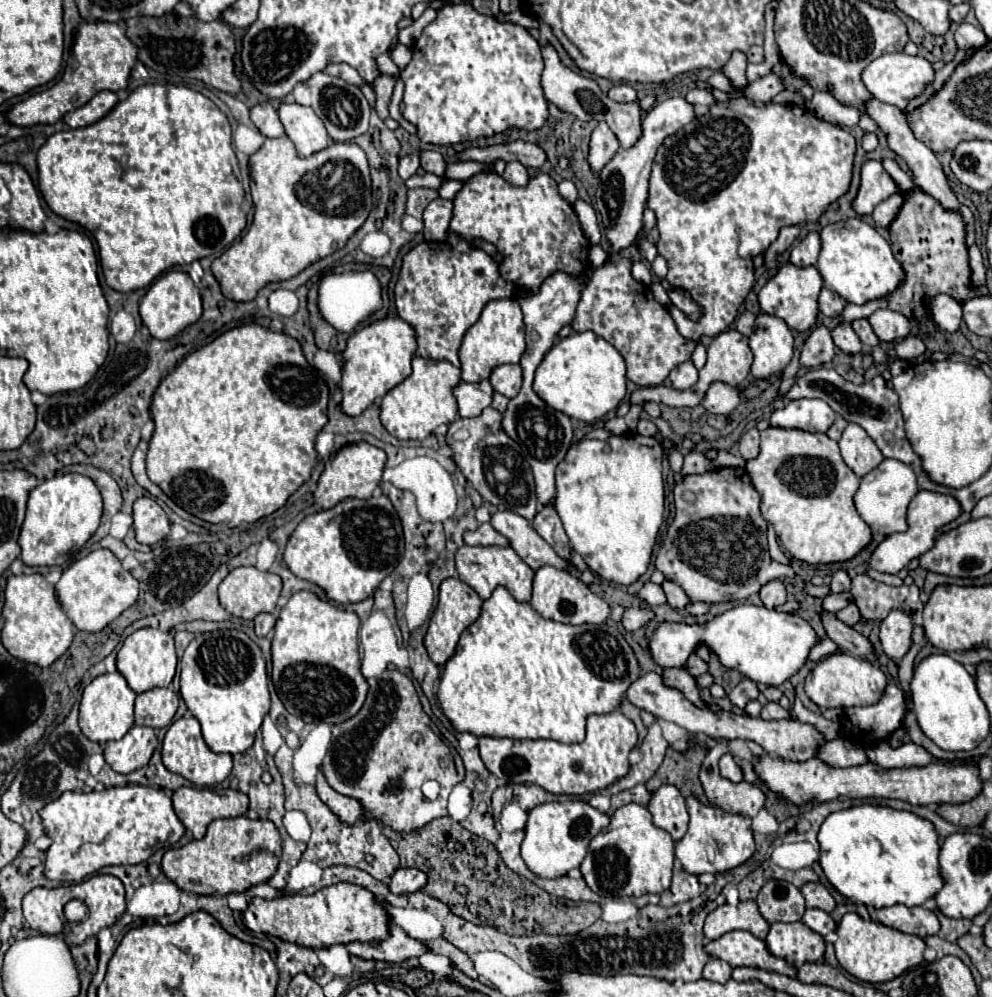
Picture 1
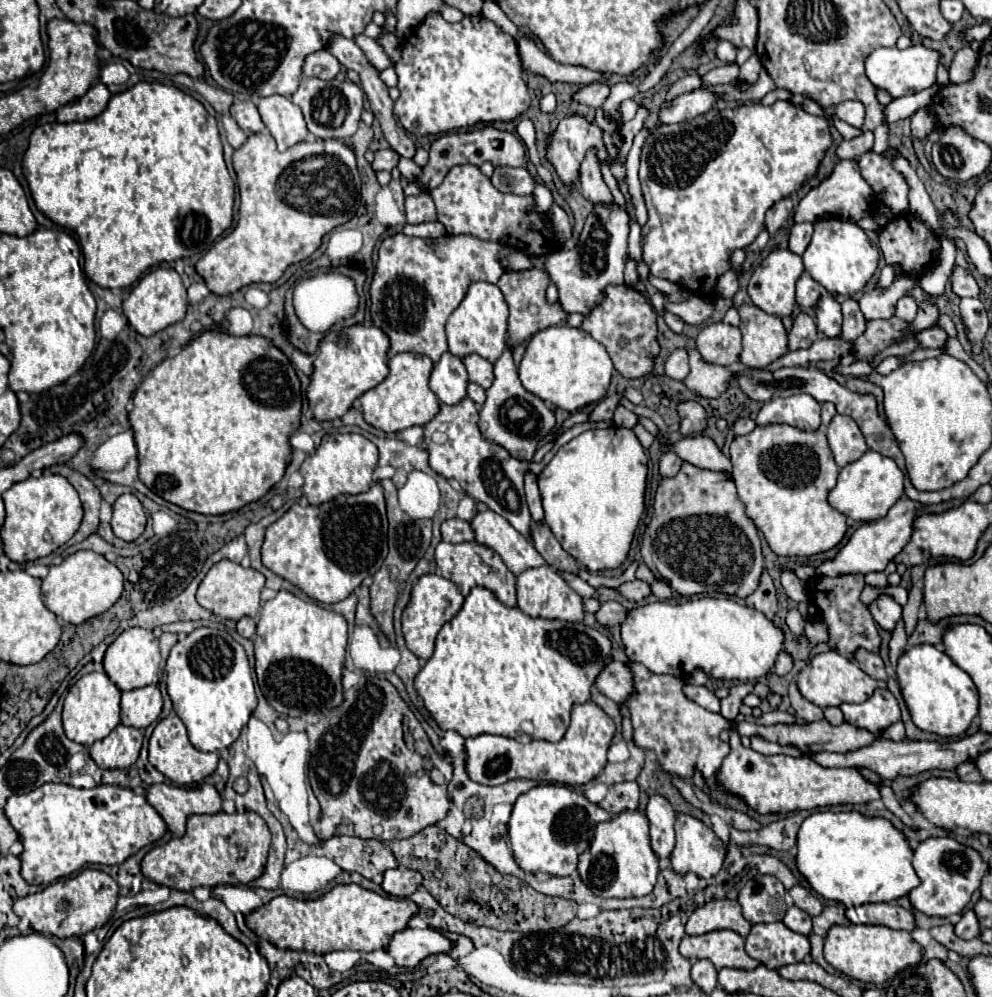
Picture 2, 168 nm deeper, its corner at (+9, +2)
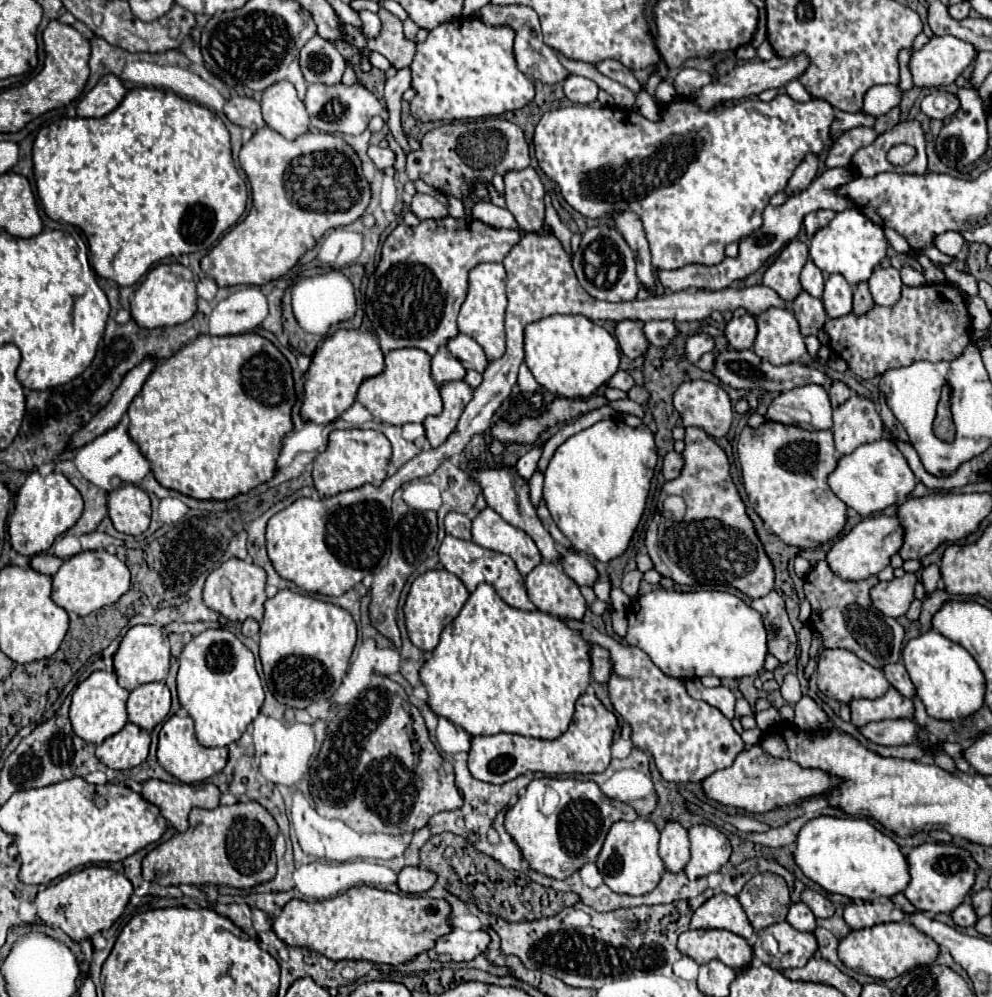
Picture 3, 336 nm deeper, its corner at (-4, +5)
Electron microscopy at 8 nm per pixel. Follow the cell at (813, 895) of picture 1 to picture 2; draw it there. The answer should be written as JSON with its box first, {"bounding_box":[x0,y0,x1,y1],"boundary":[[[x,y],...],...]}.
{"bounding_box":[790,886,822,916],"boundary":[[[794,886],[794,888],[790,890],[790,896],[792,896],[794,904],[796,904],[800,910],[808,912],[810,916],[818,916],[818,914],[822,912],[822,902],[820,902],[810,890],[806,890],[806,888],[802,888],[802,886]]]}

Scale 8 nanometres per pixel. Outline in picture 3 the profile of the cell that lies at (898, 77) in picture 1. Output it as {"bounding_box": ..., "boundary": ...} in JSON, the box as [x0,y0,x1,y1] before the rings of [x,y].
{"bounding_box":[909,35,975,89],"boundary":[[[945,35],[931,37],[921,49],[913,49],[909,57],[909,71],[915,87],[939,89],[955,83],[963,69],[975,57],[973,45]]]}

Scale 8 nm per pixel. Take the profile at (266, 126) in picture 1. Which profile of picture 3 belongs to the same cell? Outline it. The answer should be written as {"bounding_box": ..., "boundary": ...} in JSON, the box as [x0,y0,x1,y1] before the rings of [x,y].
{"bounding_box":[225,95,265,131],"boundary":[[[233,95],[227,103],[225,103],[225,115],[239,127],[249,127],[251,131],[257,131],[261,127],[265,127],[263,121],[263,113],[261,113],[261,105],[255,99],[249,97],[239,97]]]}

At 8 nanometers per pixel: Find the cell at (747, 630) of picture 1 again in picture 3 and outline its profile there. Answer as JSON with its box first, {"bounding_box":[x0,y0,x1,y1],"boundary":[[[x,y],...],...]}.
{"bounding_box":[627,589,769,679],"boundary":[[[655,589],[647,595],[641,595],[627,611],[629,631],[627,643],[643,649],[651,661],[669,677],[677,679],[693,679],[715,675],[719,679],[741,679],[759,675],[763,671],[769,647],[767,647],[767,627],[763,623],[763,615],[747,605],[733,593],[721,591],[695,591],[695,593],[677,593]]]}

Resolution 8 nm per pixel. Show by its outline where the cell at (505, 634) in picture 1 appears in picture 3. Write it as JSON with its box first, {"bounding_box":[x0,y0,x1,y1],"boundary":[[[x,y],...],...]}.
{"bounding_box":[419,583,591,739],"boundary":[[[481,583],[469,597],[469,601],[463,605],[461,613],[457,615],[457,619],[447,625],[441,633],[441,641],[439,645],[433,649],[431,653],[433,657],[429,661],[425,661],[425,665],[421,667],[419,675],[421,681],[429,693],[429,707],[441,715],[447,717],[451,723],[463,727],[469,735],[495,735],[495,733],[517,733],[517,735],[527,735],[527,737],[537,737],[537,739],[557,739],[561,737],[567,727],[573,721],[573,713],[575,713],[575,703],[577,699],[587,691],[589,683],[591,683],[591,643],[581,635],[581,631],[571,629],[563,619],[557,619],[549,613],[543,611],[521,611],[515,609],[511,605],[507,605],[505,601],[501,601],[501,597],[497,595],[497,591],[489,585],[489,583]]]}

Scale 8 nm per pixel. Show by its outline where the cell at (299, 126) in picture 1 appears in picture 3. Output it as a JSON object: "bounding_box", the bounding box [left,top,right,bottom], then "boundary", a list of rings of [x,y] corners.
{"bounding_box":[261,81,311,141],"boundary":[[[279,81],[265,89],[261,109],[265,123],[289,141],[295,141],[311,127],[309,113],[289,81]]]}

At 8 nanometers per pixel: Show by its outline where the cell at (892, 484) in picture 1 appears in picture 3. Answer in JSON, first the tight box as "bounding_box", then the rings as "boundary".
{"bounding_box":[829,439,917,517],"boundary":[[[881,439],[869,445],[857,447],[851,455],[839,459],[837,469],[829,475],[831,491],[859,515],[867,517],[879,511],[885,511],[891,505],[897,505],[907,499],[907,495],[915,489],[917,479],[909,469],[901,451],[889,439]]]}

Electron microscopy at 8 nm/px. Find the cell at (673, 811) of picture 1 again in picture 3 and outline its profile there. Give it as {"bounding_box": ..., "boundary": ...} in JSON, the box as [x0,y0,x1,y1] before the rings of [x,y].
{"bounding_box":[659,821,689,873],"boundary":[[[667,821],[665,829],[661,831],[661,843],[659,843],[659,855],[665,863],[665,867],[673,873],[683,871],[683,867],[689,861],[689,837],[687,829],[679,821]]]}

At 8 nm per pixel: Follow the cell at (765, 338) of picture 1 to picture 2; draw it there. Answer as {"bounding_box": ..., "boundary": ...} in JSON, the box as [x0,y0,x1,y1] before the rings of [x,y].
{"bounding_box":[736,304,788,368],"boundary":[[[742,304],[736,310],[740,314],[740,362],[744,366],[766,368],[788,352],[787,331],[778,316],[772,316],[754,304]]]}

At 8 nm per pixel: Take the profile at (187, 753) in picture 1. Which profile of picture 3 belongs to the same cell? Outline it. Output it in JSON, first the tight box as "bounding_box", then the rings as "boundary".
{"bounding_box":[157,715,227,783],"boundary":[[[173,715],[165,721],[161,733],[159,733],[159,747],[157,747],[157,759],[165,771],[175,775],[183,783],[201,783],[209,779],[211,775],[223,771],[227,763],[227,747],[215,747],[207,749],[199,745],[195,739],[195,727],[193,719],[189,715]]]}

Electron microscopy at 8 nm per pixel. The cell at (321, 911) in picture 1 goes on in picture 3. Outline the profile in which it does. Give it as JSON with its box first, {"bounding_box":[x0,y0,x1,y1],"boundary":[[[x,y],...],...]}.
{"bounding_box":[271,885,449,965],"boundary":[[[359,885],[353,889],[347,889],[345,893],[325,899],[325,901],[301,901],[291,899],[283,909],[281,915],[273,919],[271,929],[273,933],[287,945],[295,947],[307,947],[313,949],[333,961],[341,959],[365,959],[371,963],[389,963],[399,965],[409,959],[413,959],[419,953],[429,951],[439,937],[449,933],[449,903],[443,899],[429,899],[423,895],[395,895],[389,891],[379,891],[369,885]]]}

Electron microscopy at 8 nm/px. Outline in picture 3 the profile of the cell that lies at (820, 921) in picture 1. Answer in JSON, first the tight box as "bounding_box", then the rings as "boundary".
{"bounding_box":[787,903,817,931],"boundary":[[[793,903],[789,907],[787,923],[791,923],[797,931],[815,931],[815,927],[817,927],[815,915],[811,913],[811,909],[805,903]]]}

